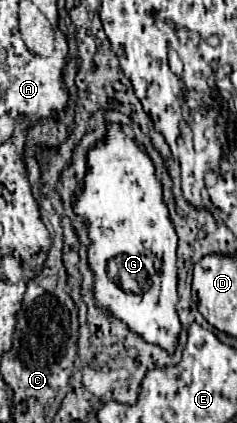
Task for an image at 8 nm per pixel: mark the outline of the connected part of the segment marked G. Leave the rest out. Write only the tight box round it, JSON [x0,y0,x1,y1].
[75,123,181,353]

